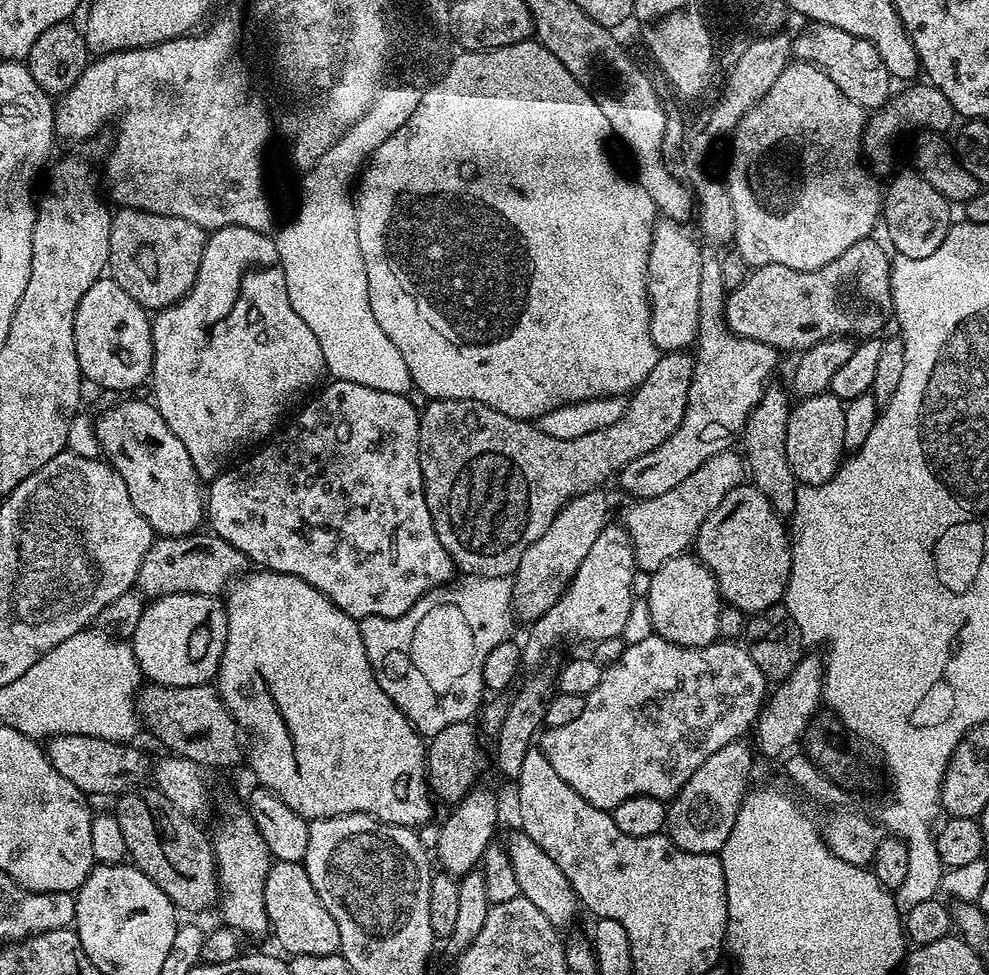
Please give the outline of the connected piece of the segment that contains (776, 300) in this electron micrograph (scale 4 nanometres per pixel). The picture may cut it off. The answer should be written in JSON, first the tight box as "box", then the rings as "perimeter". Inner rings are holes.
{"box":[724,238,893,353],"perimeter":[[[869,238],[854,242],[850,250],[838,254],[834,262],[826,262],[813,272],[790,270],[781,264],[771,264],[761,268],[752,268],[741,285],[727,293],[724,301],[724,317],[728,328],[742,338],[760,340],[771,348],[795,353],[797,350],[812,348],[818,342],[831,340],[833,336],[849,338],[872,338],[884,328],[887,320],[893,319],[892,287],[890,274],[892,262],[889,253],[884,253],[880,244]]]}

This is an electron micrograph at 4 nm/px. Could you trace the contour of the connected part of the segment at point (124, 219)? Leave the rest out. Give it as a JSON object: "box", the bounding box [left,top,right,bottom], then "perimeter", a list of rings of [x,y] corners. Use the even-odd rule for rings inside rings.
{"box":[107,207,209,310],"perimeter":[[[121,207],[113,215],[112,225],[110,226],[110,258],[108,259],[107,271],[110,273],[111,279],[116,280],[118,286],[122,286],[122,290],[126,290],[126,294],[130,294],[130,298],[134,298],[134,302],[138,302],[145,310],[169,308],[171,304],[178,303],[194,286],[194,282],[198,278],[198,266],[202,266],[202,254],[208,245],[208,238],[209,233],[205,228],[194,226],[194,222],[186,222],[186,218],[170,218],[169,216],[159,216],[158,214],[143,212],[137,208]]]}

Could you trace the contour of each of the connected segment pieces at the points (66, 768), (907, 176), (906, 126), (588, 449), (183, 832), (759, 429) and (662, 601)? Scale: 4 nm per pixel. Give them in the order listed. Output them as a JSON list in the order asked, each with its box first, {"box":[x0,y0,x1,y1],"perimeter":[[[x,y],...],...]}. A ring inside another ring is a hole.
[{"box":[46,734,150,798],"perimeter":[[[62,734],[53,736],[47,741],[46,751],[54,770],[58,770],[62,778],[74,782],[74,786],[78,786],[80,792],[92,798],[95,796],[116,798],[129,786],[139,785],[144,782],[139,780],[144,780],[147,776],[149,779],[150,776],[150,760],[148,764],[147,754],[128,747],[132,746],[86,734]]]},{"box":[882,170,954,258],"perimeter":[[[912,170],[898,172],[888,180],[893,179],[882,192],[882,224],[883,227],[884,224],[888,227],[888,236],[899,255],[906,258],[926,258],[934,254],[938,246],[942,246],[942,238],[946,238],[954,220],[951,212],[953,209],[950,201],[938,194],[938,190],[934,190],[934,186],[926,182],[926,178],[917,176]]]},{"box":[862,82,958,177],"perimeter":[[[916,82],[903,88],[906,89],[901,94],[895,93],[882,108],[873,111],[865,123],[862,152],[871,171],[877,177],[886,173],[889,175],[893,171],[894,144],[898,136],[914,129],[914,131],[923,130],[944,134],[951,128],[954,119],[958,116],[950,100],[946,98],[946,94],[942,94],[932,84]]]},{"box":[416,351,693,578],"perimeter":[[[687,351],[663,353],[660,360],[654,362],[654,370],[650,370],[650,374],[646,374],[646,378],[627,397],[624,412],[617,421],[605,428],[594,430],[593,433],[585,434],[578,438],[551,437],[550,434],[544,433],[535,423],[519,420],[518,418],[510,418],[506,414],[494,410],[489,404],[483,404],[482,402],[459,400],[458,398],[429,400],[420,412],[420,437],[416,444],[420,448],[420,469],[424,479],[426,506],[430,510],[430,522],[434,522],[434,534],[438,534],[438,542],[442,542],[446,554],[450,554],[453,565],[459,571],[461,568],[464,571],[461,573],[468,576],[485,576],[486,578],[511,577],[515,573],[524,551],[534,542],[538,542],[538,538],[542,538],[542,534],[546,534],[546,526],[550,526],[550,522],[554,522],[554,518],[562,510],[562,506],[567,500],[572,500],[576,496],[581,496],[587,492],[597,491],[601,486],[604,486],[600,484],[607,482],[608,476],[615,477],[620,469],[626,467],[631,460],[638,458],[642,454],[648,454],[650,450],[654,450],[662,442],[666,442],[666,438],[670,438],[670,434],[674,434],[674,430],[678,430],[678,426],[684,417],[686,402],[688,401],[688,391],[692,381],[692,362],[693,357]]]},{"box":[114,786,218,912],"perimeter":[[[144,786],[139,790],[128,790],[123,793],[115,801],[116,808],[114,807],[114,815],[118,818],[118,826],[122,826],[122,838],[126,838],[126,846],[124,851],[126,853],[127,859],[131,863],[135,864],[136,867],[142,870],[142,874],[146,874],[146,878],[150,878],[160,889],[172,899],[172,903],[176,905],[177,909],[183,910],[184,908],[188,912],[200,912],[203,908],[208,908],[217,903],[218,900],[218,885],[216,883],[216,855],[212,853],[212,841],[210,839],[209,833],[207,831],[203,832],[202,829],[196,825],[189,817],[183,816],[179,810],[174,806],[174,802],[170,802],[170,798],[166,798],[159,790],[154,786]]]},{"box":[742,386,798,518],"perimeter":[[[769,386],[764,389],[762,398],[754,406],[754,410],[748,416],[747,422],[744,423],[742,433],[742,456],[746,461],[746,472],[750,477],[751,483],[761,492],[764,497],[771,502],[773,510],[782,518],[788,518],[796,511],[796,489],[798,481],[794,478],[794,470],[790,470],[790,458],[786,458],[786,422],[790,411],[789,393],[783,392],[780,388]]]},{"box":[646,554,722,648],"perimeter":[[[681,554],[662,562],[650,578],[646,597],[651,631],[678,646],[705,648],[717,643],[720,636],[718,618],[722,607],[716,576],[695,555]]]}]

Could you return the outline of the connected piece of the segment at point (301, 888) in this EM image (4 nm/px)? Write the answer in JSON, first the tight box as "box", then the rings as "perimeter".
{"box":[264,860,339,957],"perimeter":[[[281,860],[273,862],[266,874],[264,901],[271,935],[276,935],[277,942],[288,951],[289,957],[302,954],[335,956],[339,953],[338,922],[334,922],[330,910],[326,910],[326,906],[322,906],[322,898],[318,898],[318,890],[314,890],[314,882],[310,882],[310,874],[306,874],[303,863],[282,862]]]}

